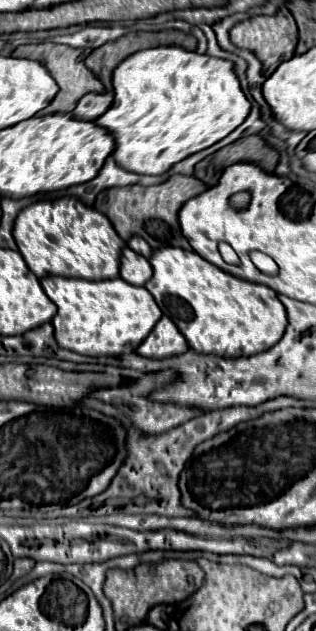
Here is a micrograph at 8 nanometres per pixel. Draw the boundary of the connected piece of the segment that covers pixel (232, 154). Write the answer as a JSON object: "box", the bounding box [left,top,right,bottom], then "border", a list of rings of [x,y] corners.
{"box":[217,135,279,175],"border":[[[259,135],[241,137],[235,143],[217,151],[217,175],[223,171],[227,163],[237,163],[237,161],[249,161],[259,165],[263,171],[273,173],[273,169],[277,167],[277,159],[279,153],[273,147],[269,147]]]}

